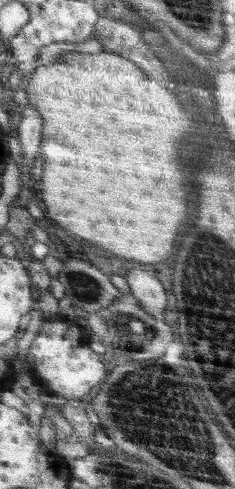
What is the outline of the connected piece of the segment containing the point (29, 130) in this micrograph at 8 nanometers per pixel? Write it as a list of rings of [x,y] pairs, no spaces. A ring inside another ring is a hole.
[[[29,100],[24,112],[25,116],[17,125],[17,134],[21,147],[26,153],[23,157],[24,163],[32,168],[36,165],[36,157],[38,157],[42,141],[44,141],[44,133],[42,133],[44,131],[44,118],[42,118],[42,114],[37,110],[37,107]]]

